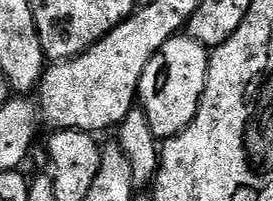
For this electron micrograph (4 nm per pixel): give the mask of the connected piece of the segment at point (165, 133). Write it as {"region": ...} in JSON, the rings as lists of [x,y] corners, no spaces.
{"region":[[[174,37],[163,45],[151,57],[147,69],[143,69],[143,77],[139,81],[139,106],[144,111],[151,133],[159,141],[175,137],[195,116],[199,109],[199,101],[203,97],[205,78],[209,72],[210,52],[194,39]]]}

